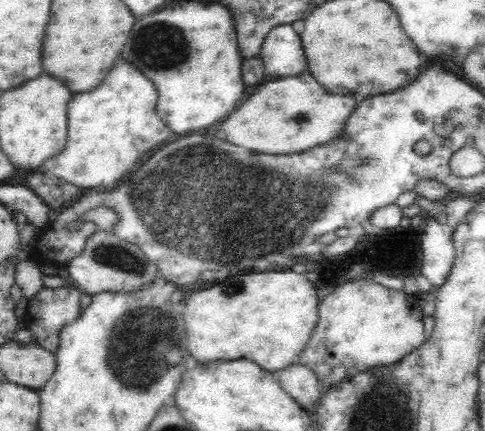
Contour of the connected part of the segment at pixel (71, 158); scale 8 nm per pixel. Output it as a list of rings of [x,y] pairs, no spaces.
[[[118,60],[106,79],[92,92],[72,95],[74,98],[68,104],[68,129],[67,145],[62,152],[46,159],[40,166],[40,172],[50,177],[62,179],[68,184],[80,186],[80,188],[111,189],[118,184],[124,176],[132,172],[132,166],[138,164],[138,160],[150,152],[154,146],[170,140],[170,130],[166,123],[160,120],[156,112],[159,98],[154,82],[151,82],[140,70],[136,70],[130,62]]]

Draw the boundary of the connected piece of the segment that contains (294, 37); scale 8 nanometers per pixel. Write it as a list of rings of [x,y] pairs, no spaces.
[[[281,24],[270,30],[259,56],[265,76],[270,79],[299,76],[308,70],[301,36],[291,24]]]

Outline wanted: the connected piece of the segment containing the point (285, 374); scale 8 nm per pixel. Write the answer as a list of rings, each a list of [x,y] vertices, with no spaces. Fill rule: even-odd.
[[[294,362],[288,368],[276,372],[276,376],[294,401],[306,411],[314,412],[322,392],[318,377],[310,367]]]

